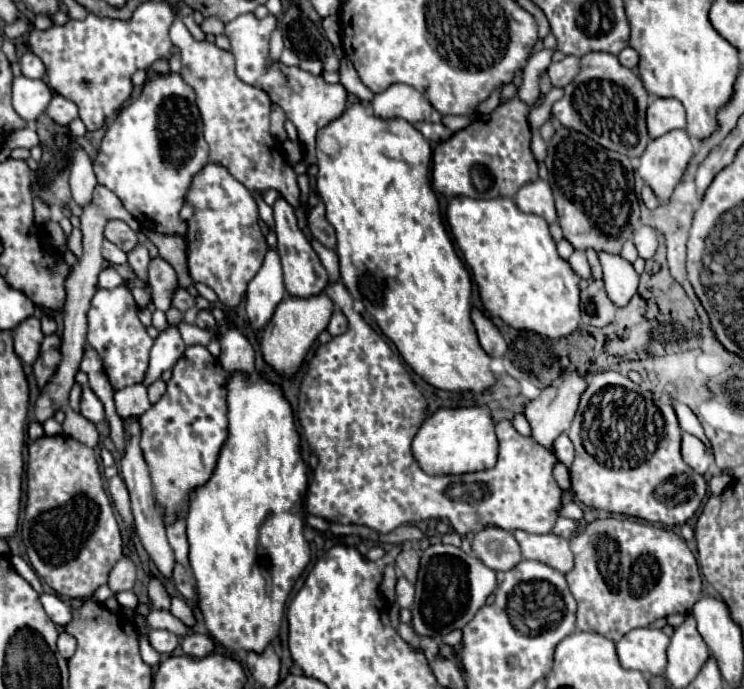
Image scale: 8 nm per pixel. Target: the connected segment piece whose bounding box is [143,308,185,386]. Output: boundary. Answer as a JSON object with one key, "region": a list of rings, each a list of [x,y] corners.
{"region":[[[169,308],[165,316],[167,316],[167,330],[159,332],[159,336],[153,342],[149,370],[143,380],[145,386],[155,382],[161,376],[161,372],[171,370],[185,350],[185,342],[179,332],[179,324],[183,322],[183,312],[179,312],[177,308]]]}

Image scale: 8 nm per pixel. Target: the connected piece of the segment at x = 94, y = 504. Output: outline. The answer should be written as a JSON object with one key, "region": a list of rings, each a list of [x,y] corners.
{"region":[[[43,436],[31,442],[27,450],[27,500],[25,512],[19,520],[19,530],[29,562],[37,576],[43,578],[59,596],[79,598],[93,594],[101,584],[107,584],[109,572],[123,558],[119,524],[115,520],[111,500],[103,488],[103,478],[93,448],[87,448],[69,436]]]}

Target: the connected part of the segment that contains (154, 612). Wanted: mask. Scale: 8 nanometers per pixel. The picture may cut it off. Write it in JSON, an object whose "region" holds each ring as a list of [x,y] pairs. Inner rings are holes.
{"region":[[[149,604],[147,624],[149,624],[151,628],[165,628],[165,630],[177,634],[179,638],[185,638],[185,636],[191,634],[191,628],[185,626],[179,618],[175,618],[171,612],[167,612],[167,610],[159,610],[159,608],[151,606],[151,604]]]}

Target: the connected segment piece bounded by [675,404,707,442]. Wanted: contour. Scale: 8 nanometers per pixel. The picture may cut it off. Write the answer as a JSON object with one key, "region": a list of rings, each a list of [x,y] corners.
{"region":[[[679,404],[679,406],[675,408],[675,412],[677,412],[677,418],[679,418],[679,426],[681,426],[683,430],[689,430],[691,434],[695,434],[695,436],[701,438],[703,442],[707,442],[707,436],[705,436],[705,432],[703,432],[703,428],[701,428],[697,416],[695,416],[685,404]]]}

